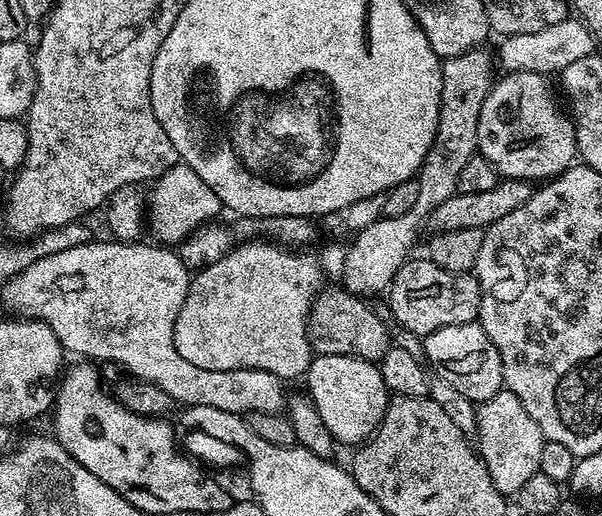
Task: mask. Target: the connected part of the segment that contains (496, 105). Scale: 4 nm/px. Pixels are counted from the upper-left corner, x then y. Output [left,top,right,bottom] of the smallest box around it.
[477,72,577,183]

